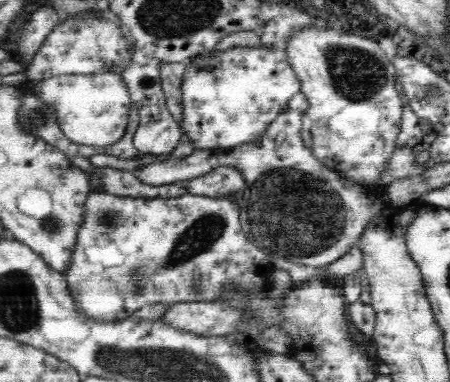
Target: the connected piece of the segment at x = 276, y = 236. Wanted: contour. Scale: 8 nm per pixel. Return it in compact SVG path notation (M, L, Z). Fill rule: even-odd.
M296 94L258 141L228 150L193 150L188 159L154 162L142 169L140 181L148 185L173 185L222 165L235 167L246 182L243 195L234 195L243 234L271 257L282 257L315 272L347 254L367 224L388 205L370 195L362 184L320 165L300 136L302 114L306 114L308 107L305 95Z

